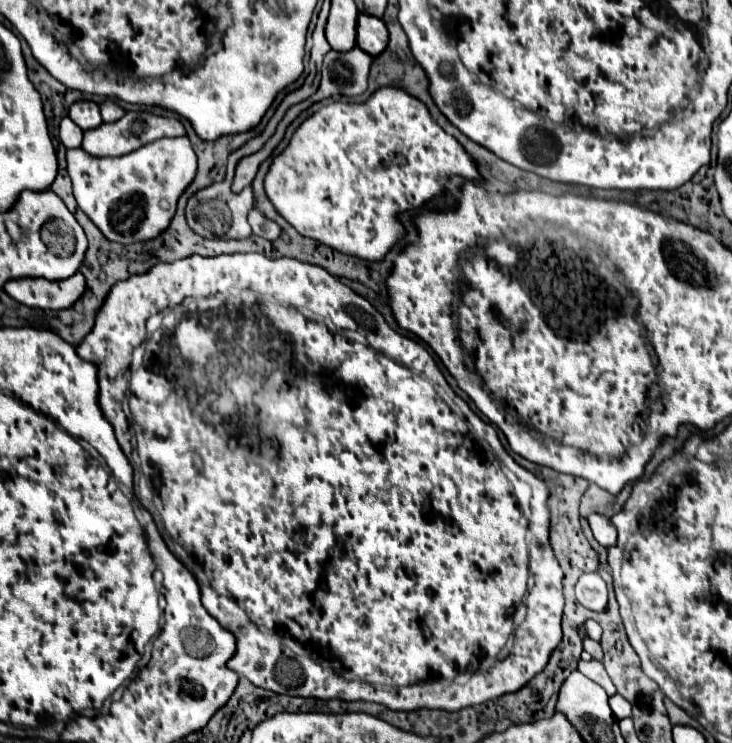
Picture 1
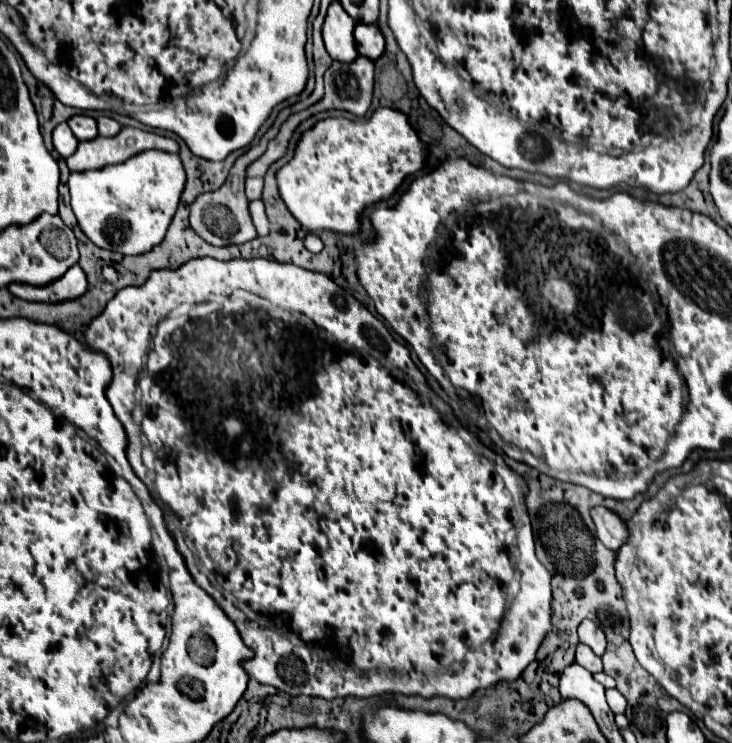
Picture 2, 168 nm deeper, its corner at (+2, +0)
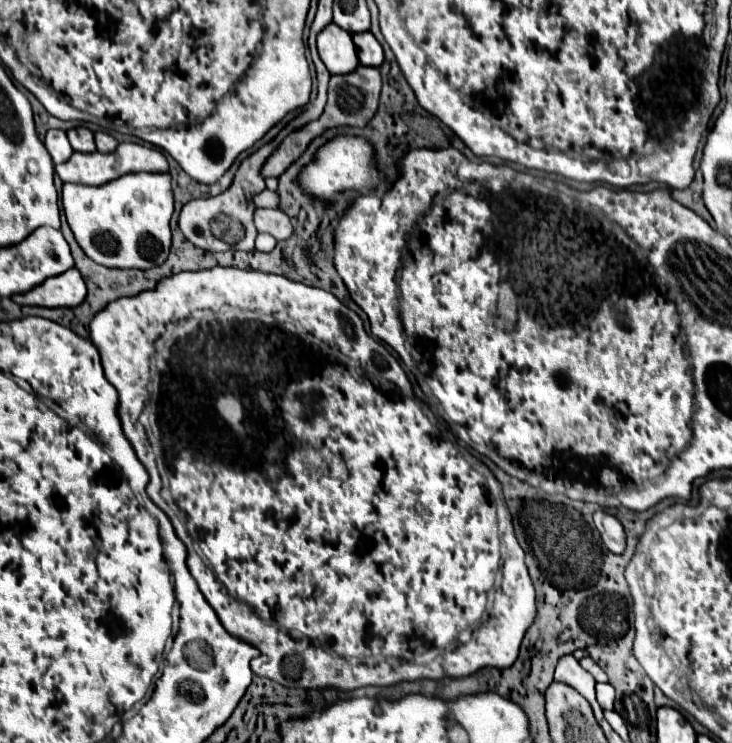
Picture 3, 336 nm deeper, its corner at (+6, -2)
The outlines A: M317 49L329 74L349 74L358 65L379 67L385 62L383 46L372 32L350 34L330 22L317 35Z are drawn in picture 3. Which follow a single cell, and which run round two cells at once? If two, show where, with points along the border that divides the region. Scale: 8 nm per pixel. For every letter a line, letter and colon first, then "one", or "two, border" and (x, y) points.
A: two, border (353, 34), (351, 37), (360, 64)

